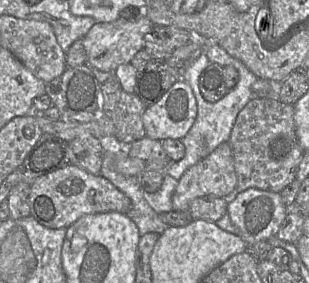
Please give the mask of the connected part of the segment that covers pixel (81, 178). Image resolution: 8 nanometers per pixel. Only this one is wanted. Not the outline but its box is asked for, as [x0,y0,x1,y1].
[30,164,131,228]

